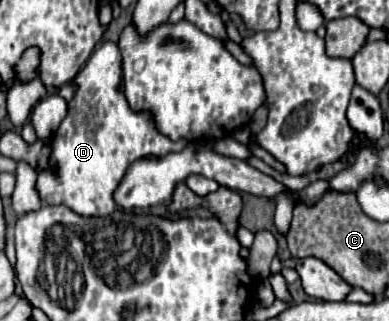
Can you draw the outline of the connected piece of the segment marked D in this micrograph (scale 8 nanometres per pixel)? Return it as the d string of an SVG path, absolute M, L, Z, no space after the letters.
M103 42L79 70L73 84L77 86L77 92L67 102L67 116L51 138L49 166L37 174L37 192L43 204L65 204L79 216L107 216L115 210L117 204L113 194L135 160L177 152L177 148L183 148L185 142L171 142L157 130L151 112L137 112L129 106L121 90L121 52L115 42Z

